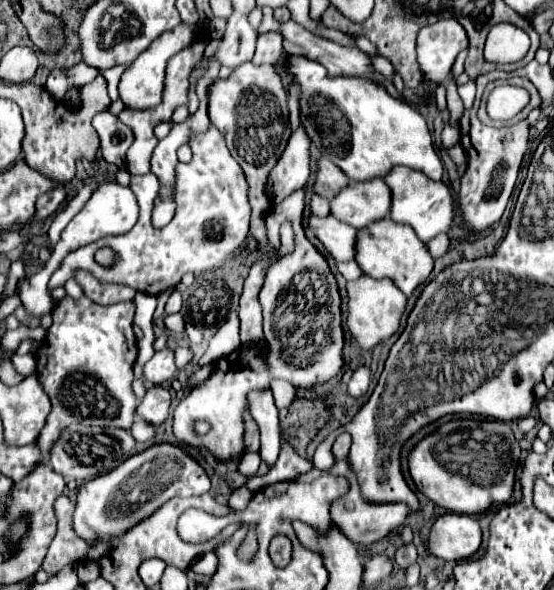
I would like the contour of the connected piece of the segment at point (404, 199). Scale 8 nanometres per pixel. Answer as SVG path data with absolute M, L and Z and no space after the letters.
M396 165L384 175L386 185L392 191L392 207L390 207L390 217L398 223L410 225L418 239L428 241L438 233L446 233L452 219L454 219L454 199L450 189L442 181L432 181L430 177L422 175L420 171Z

